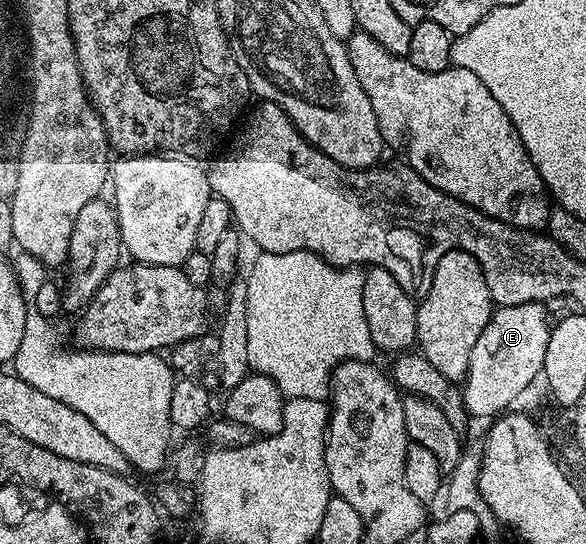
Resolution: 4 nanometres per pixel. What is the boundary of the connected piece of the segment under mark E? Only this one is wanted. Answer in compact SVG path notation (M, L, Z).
M538 301L525 305L496 306L491 319L481 329L477 345L473 345L473 357L469 357L466 379L462 380L463 404L468 416L494 420L504 414L514 399L527 391L527 386L540 378L545 349L549 346L552 324L547 323L547 311Z

